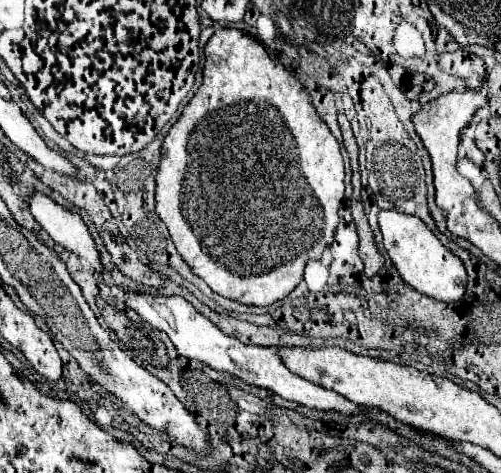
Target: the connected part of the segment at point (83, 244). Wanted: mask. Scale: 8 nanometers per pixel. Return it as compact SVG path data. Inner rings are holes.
M36 192L28 200L28 204L30 204L30 212L36 218L36 222L50 234L50 238L56 244L86 258L94 274L102 272L94 240L78 214L64 210L62 206L58 206L54 200L50 200L48 196L40 192Z

